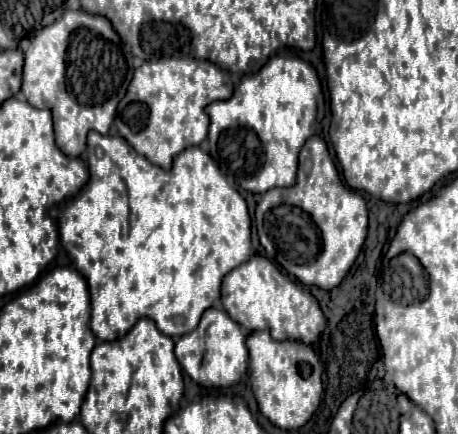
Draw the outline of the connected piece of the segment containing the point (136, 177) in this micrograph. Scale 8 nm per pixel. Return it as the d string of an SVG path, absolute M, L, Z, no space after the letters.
M91 132L87 138L87 166L91 172L87 186L79 196L59 206L57 222L63 248L87 278L93 294L91 330L97 340L113 342L123 338L137 320L147 316L171 338L193 332L201 314L221 298L223 276L253 256L247 202L199 146L183 150L171 170L161 170L137 154L121 136L111 138Z

